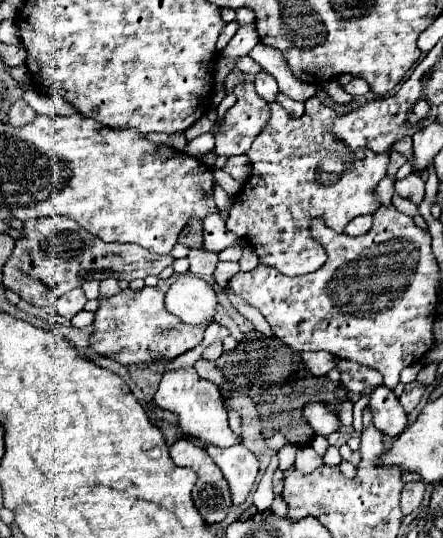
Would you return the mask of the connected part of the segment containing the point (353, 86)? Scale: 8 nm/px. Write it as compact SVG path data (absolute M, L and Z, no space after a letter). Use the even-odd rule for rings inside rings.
M353 78L353 80L345 86L345 92L353 94L353 96L361 96L361 94L367 94L367 92L369 92L369 84L367 84L363 78Z

